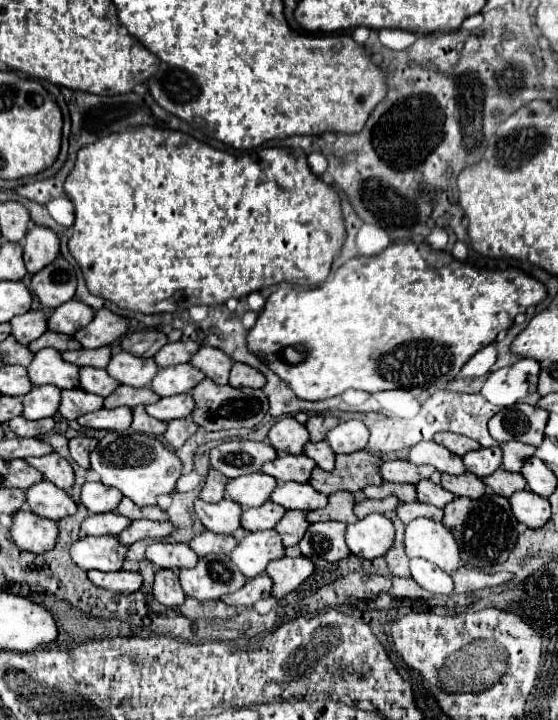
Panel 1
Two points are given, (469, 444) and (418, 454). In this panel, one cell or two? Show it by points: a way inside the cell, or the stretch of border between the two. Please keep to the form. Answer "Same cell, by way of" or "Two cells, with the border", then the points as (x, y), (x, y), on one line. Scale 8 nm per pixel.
Two cells, with the border (434, 440), (435, 443), (446, 447), (451, 453), (455, 453), (455, 455), (459, 455), (462, 458)

